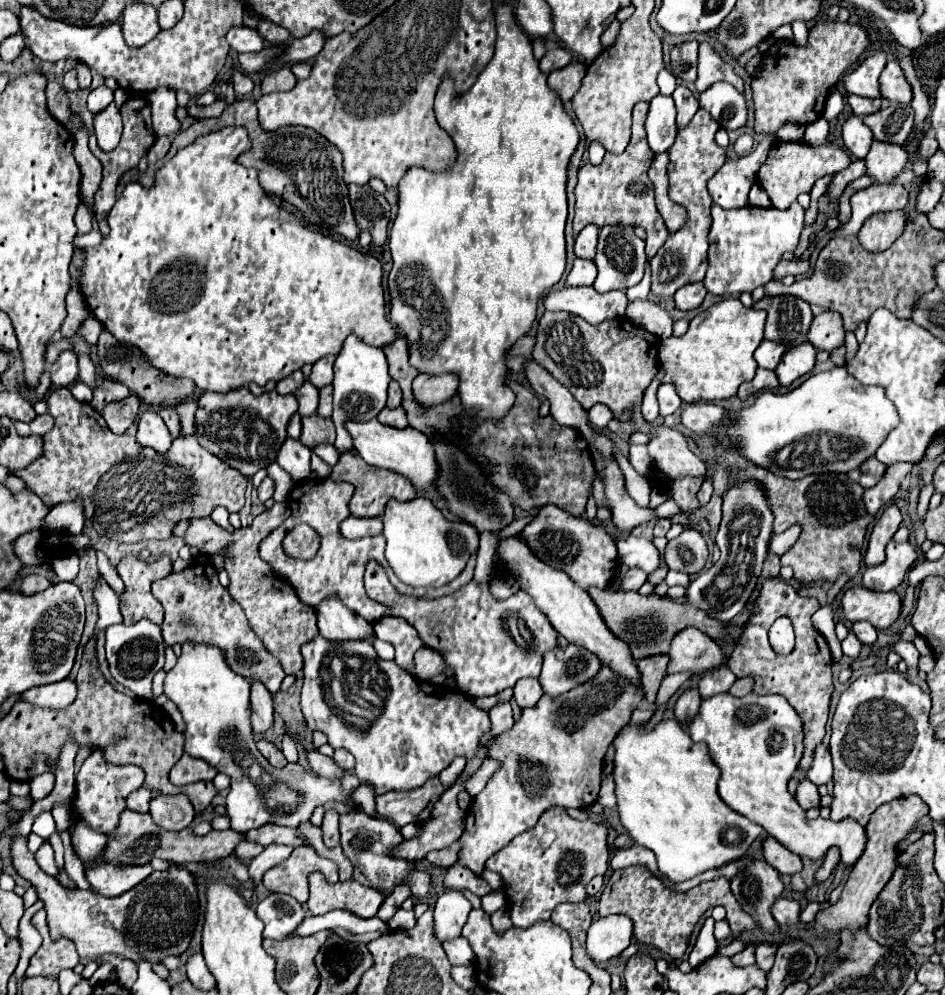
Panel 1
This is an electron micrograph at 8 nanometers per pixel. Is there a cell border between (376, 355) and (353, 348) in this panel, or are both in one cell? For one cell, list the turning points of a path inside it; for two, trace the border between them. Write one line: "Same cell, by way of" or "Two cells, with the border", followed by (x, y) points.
Same cell, by way of (364, 354)

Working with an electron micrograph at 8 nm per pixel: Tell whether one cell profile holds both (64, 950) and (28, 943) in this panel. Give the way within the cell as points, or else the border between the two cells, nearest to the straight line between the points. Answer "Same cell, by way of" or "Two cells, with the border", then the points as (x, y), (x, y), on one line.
Two cells, with the border (26, 976), (30, 959), (40, 948), (43, 941), (40, 932), (32, 925), (31, 920), (36, 912), (43, 907)

